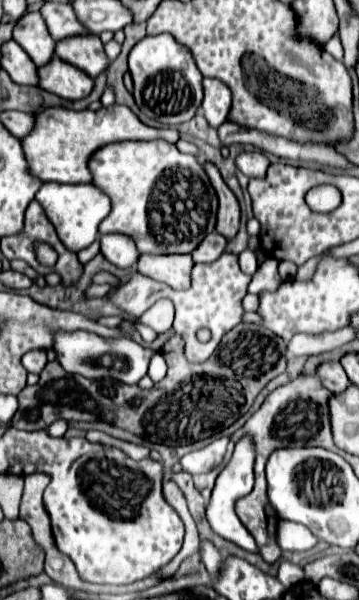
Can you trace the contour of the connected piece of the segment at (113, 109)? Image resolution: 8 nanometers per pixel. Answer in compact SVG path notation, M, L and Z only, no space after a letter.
M110 105L98 111L74 111L66 107L48 107L34 115L34 127L28 135L20 139L28 171L38 177L42 183L92 183L88 173L88 157L100 145L114 141L150 141L164 139L168 143L178 141L178 131L174 129L156 129L144 125L126 105Z

